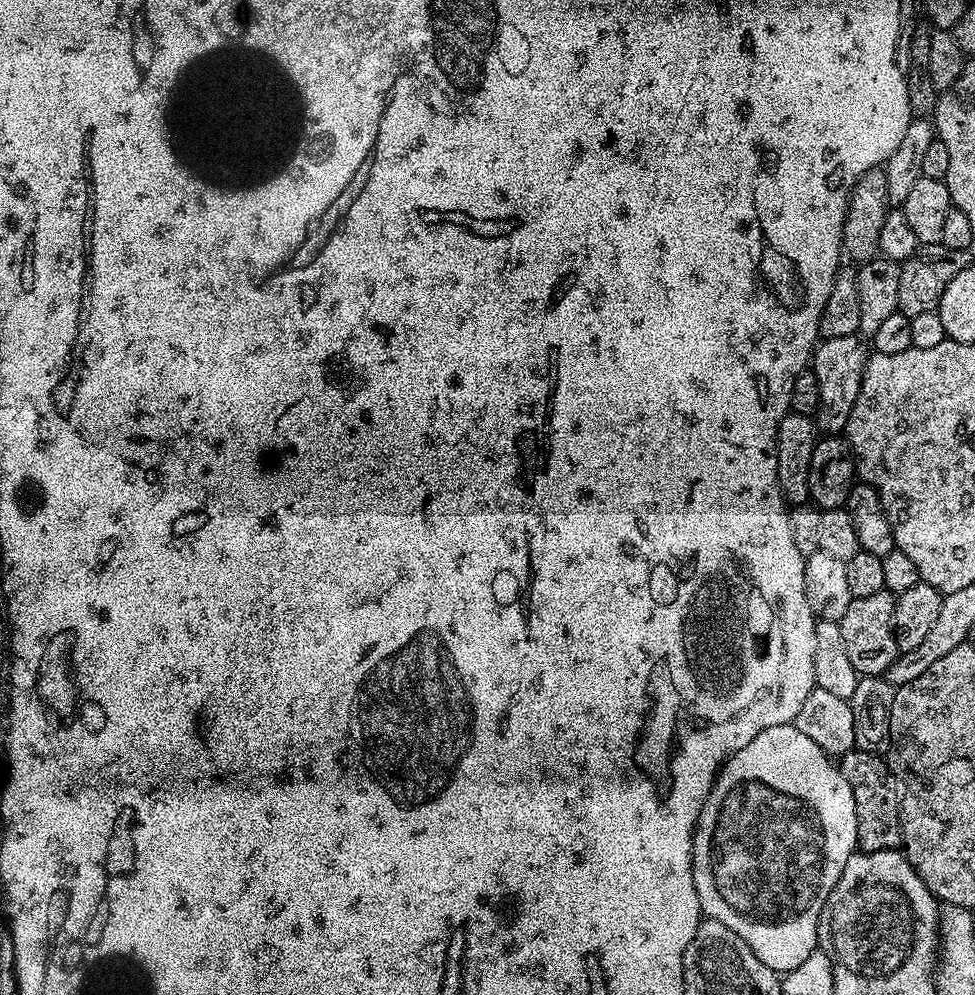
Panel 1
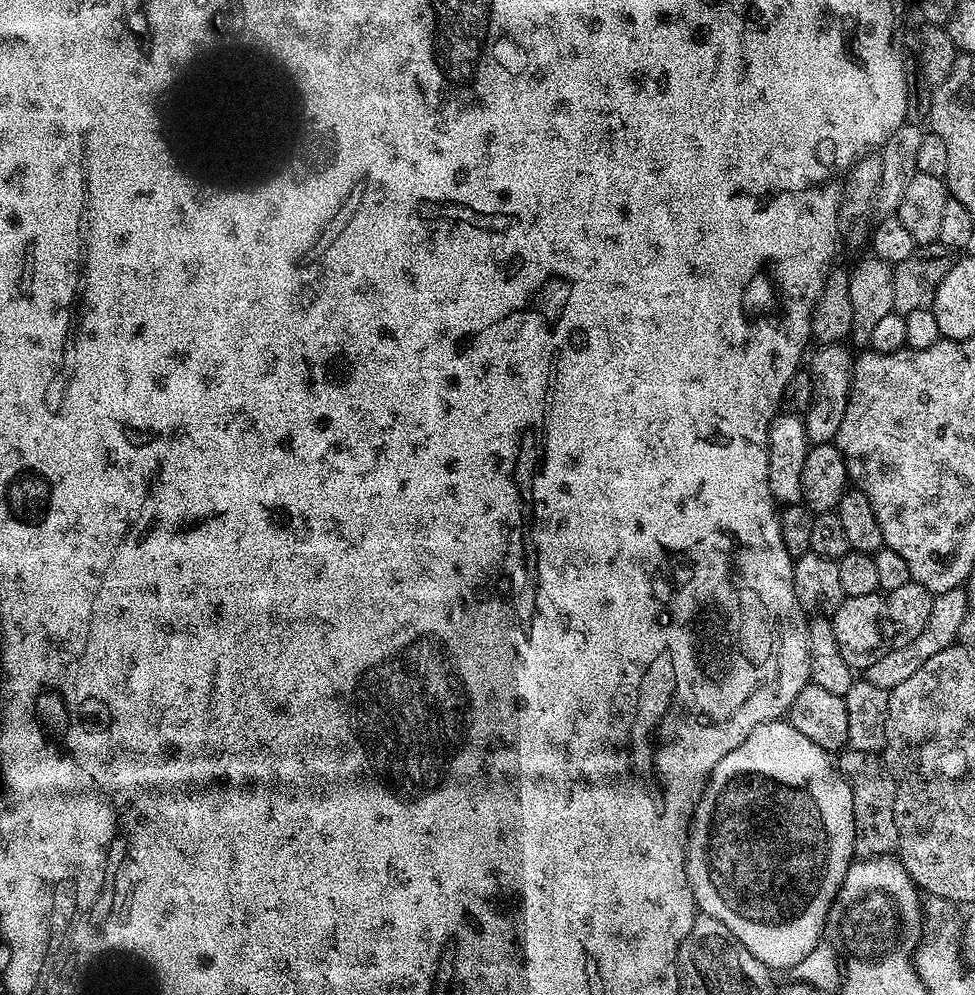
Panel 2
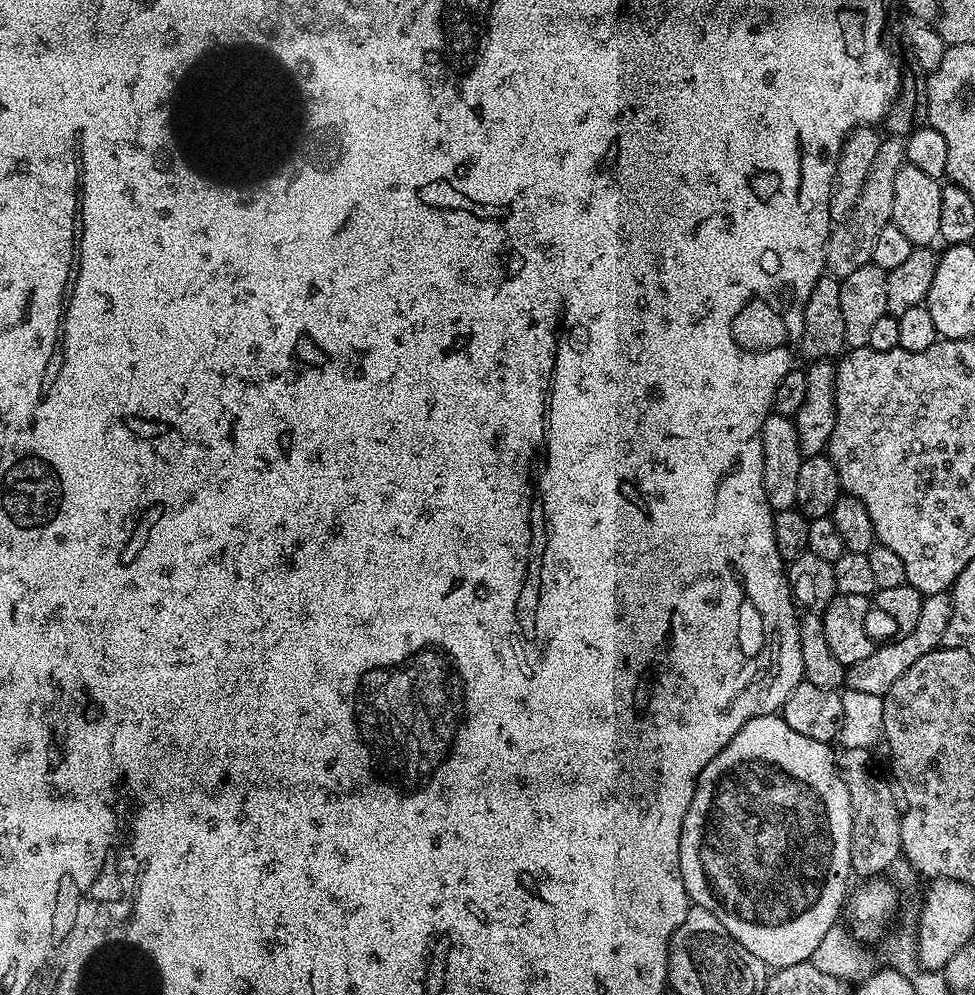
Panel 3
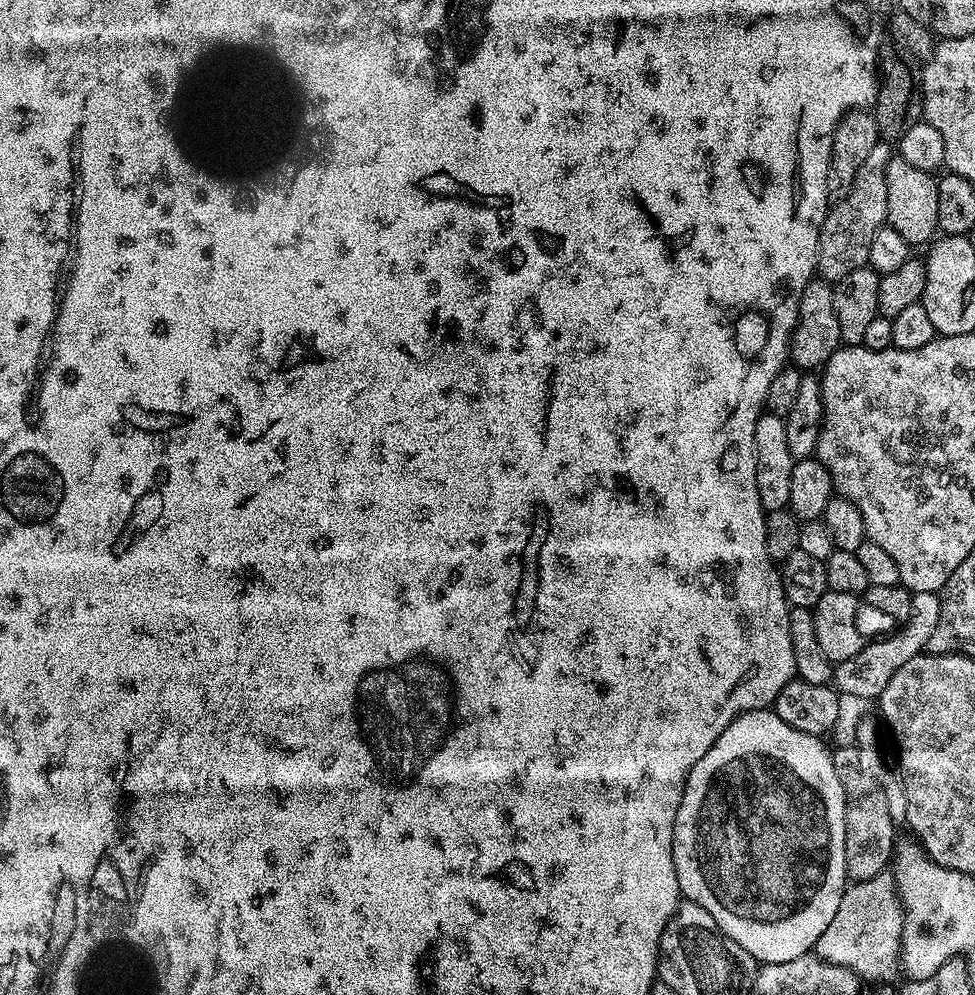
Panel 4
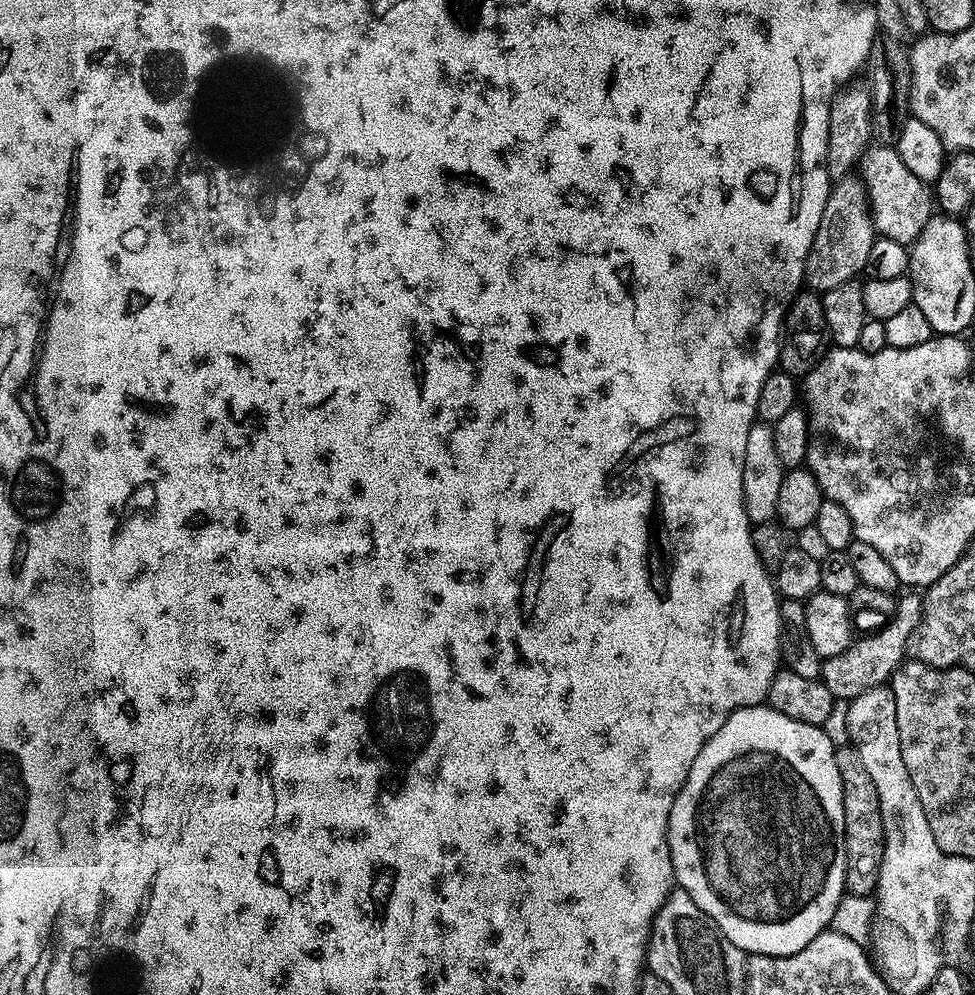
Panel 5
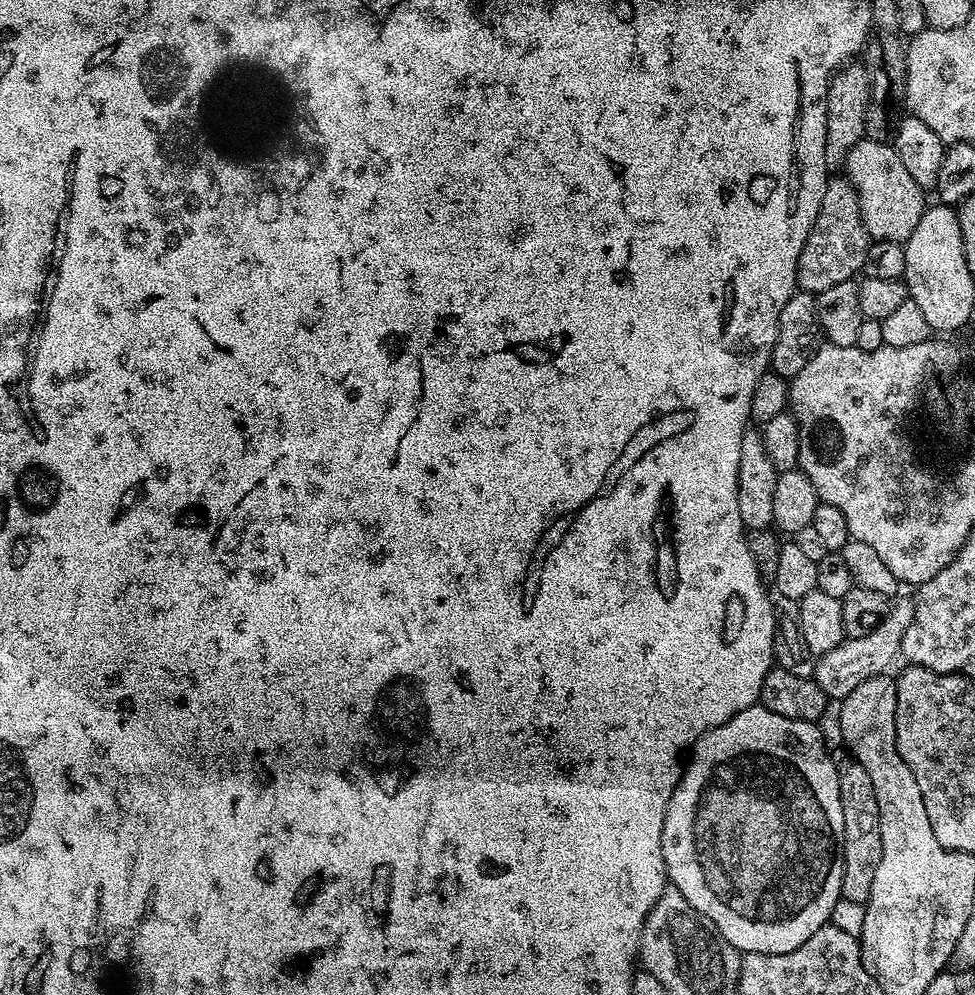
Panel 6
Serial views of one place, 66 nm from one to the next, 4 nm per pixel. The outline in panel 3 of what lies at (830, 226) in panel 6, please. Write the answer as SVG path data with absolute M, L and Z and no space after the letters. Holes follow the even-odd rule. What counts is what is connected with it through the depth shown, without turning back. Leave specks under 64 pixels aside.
M900 138L881 139L878 158L874 158L874 164L870 166L870 172L866 174L866 182L862 186L862 194L858 198L858 202L846 215L833 223L828 233L828 241L824 251L824 263L831 275L843 278L854 274L854 270L858 270L858 266L866 266L872 263L874 238L878 238L878 230L882 230L882 226L886 226L892 219L892 211L894 210L894 178L898 169L905 163L904 140Z

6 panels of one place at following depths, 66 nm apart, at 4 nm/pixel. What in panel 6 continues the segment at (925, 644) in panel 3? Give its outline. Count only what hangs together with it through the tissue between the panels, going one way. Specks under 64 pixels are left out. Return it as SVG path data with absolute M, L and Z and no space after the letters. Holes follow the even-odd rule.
M911 599L899 600L895 601L888 615L875 626L869 627L863 634L846 638L838 646L834 646L834 650L815 657L814 679L816 685L827 694L829 701L842 701L858 686L862 686L862 682L887 673L892 659L900 656L902 634L906 632L906 626L910 626L914 616L914 603Z

